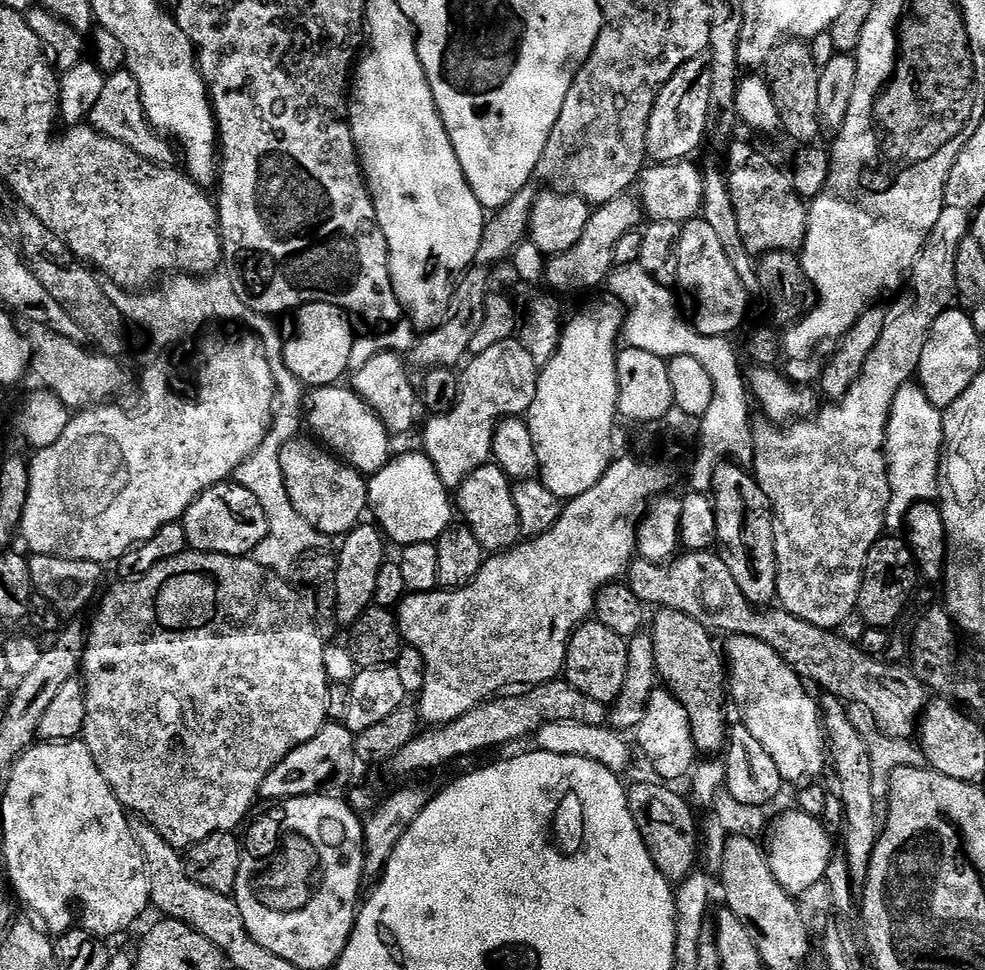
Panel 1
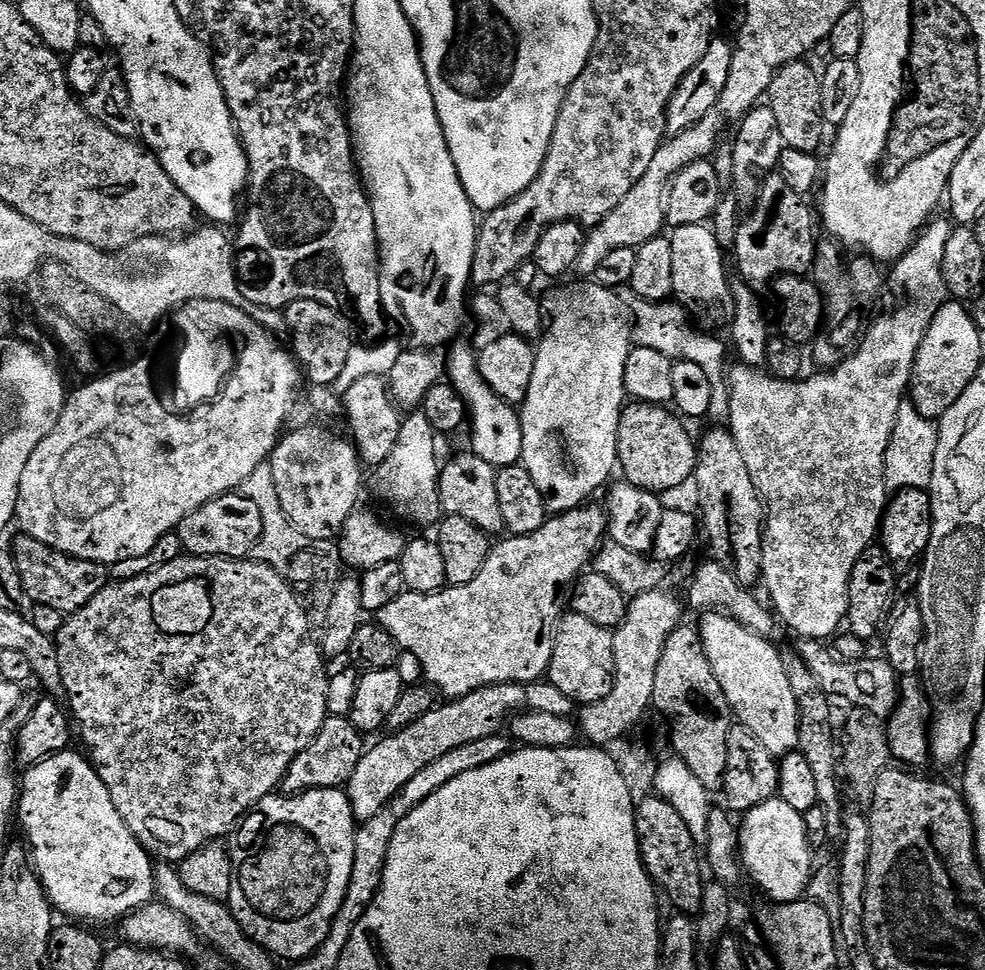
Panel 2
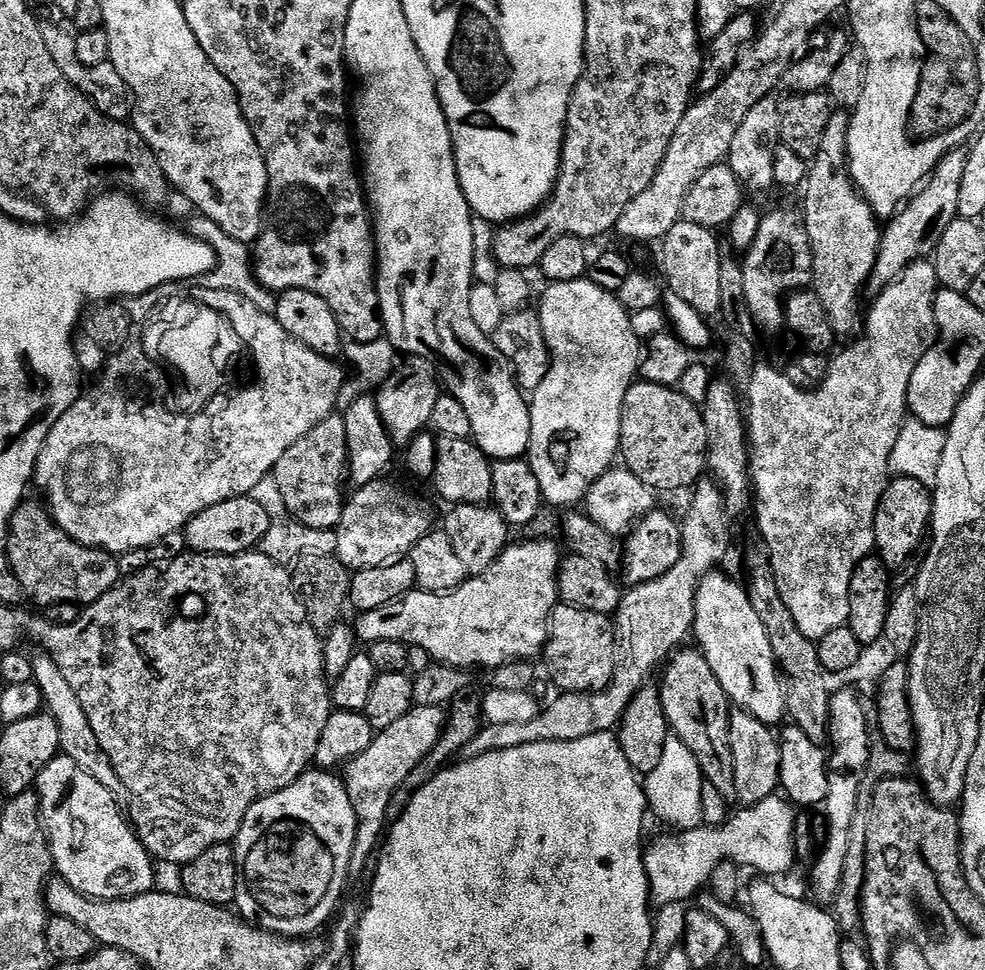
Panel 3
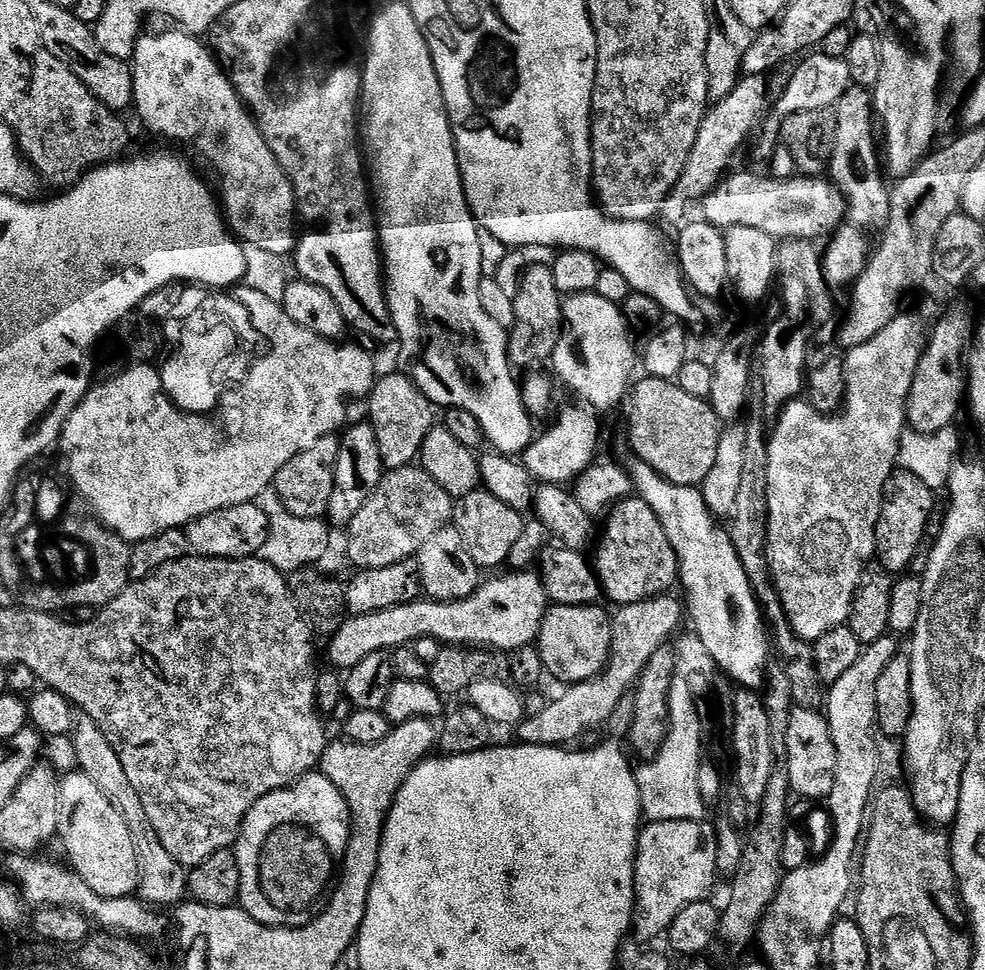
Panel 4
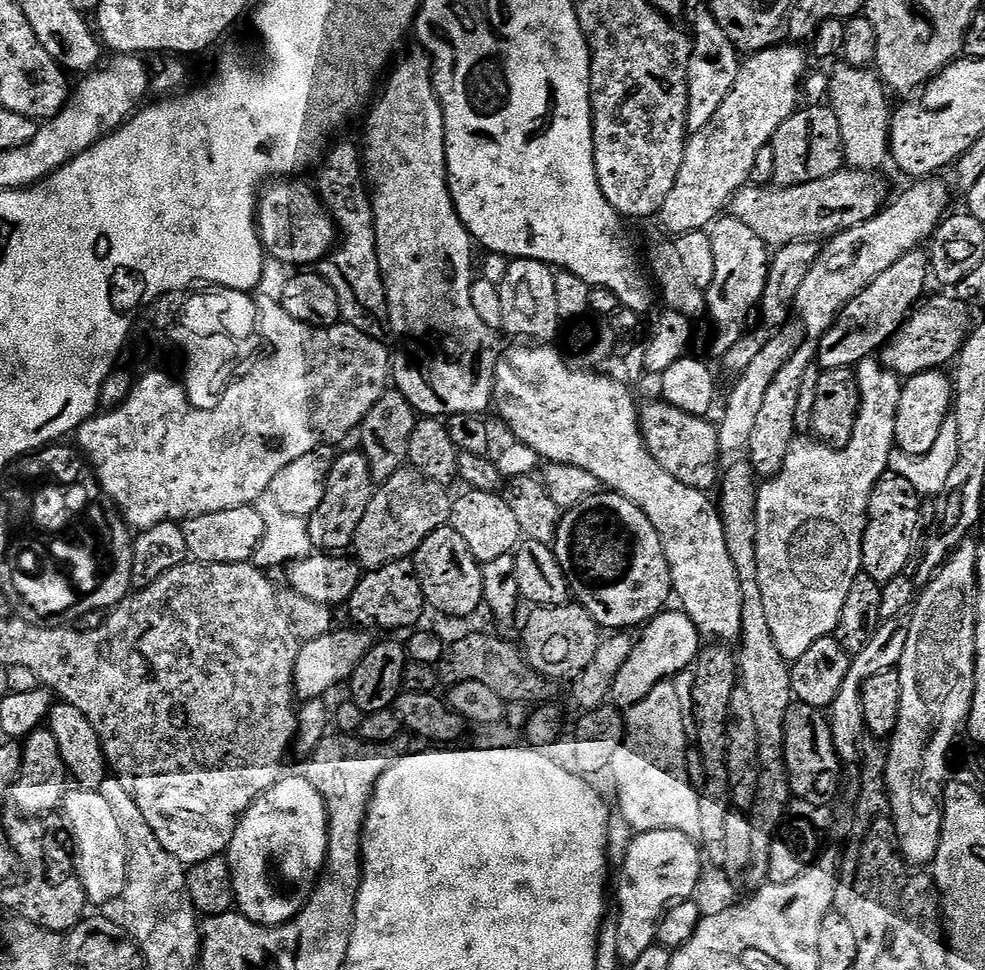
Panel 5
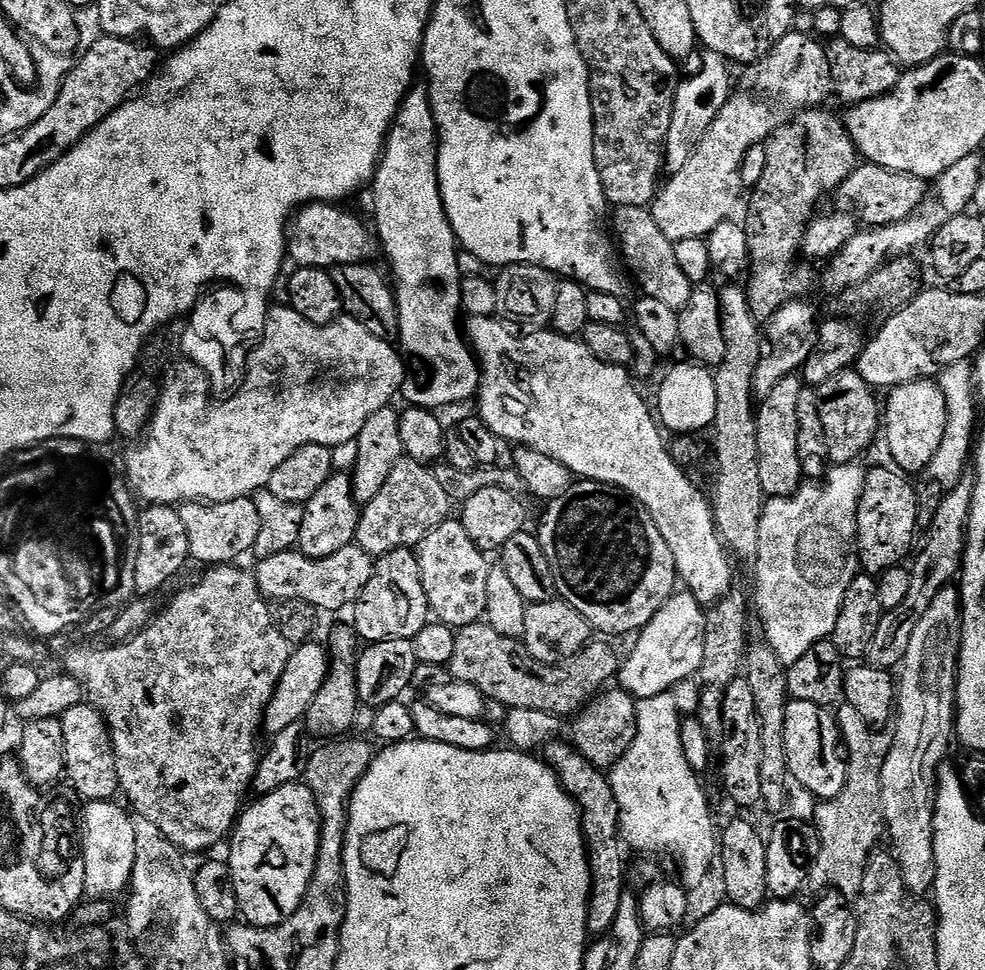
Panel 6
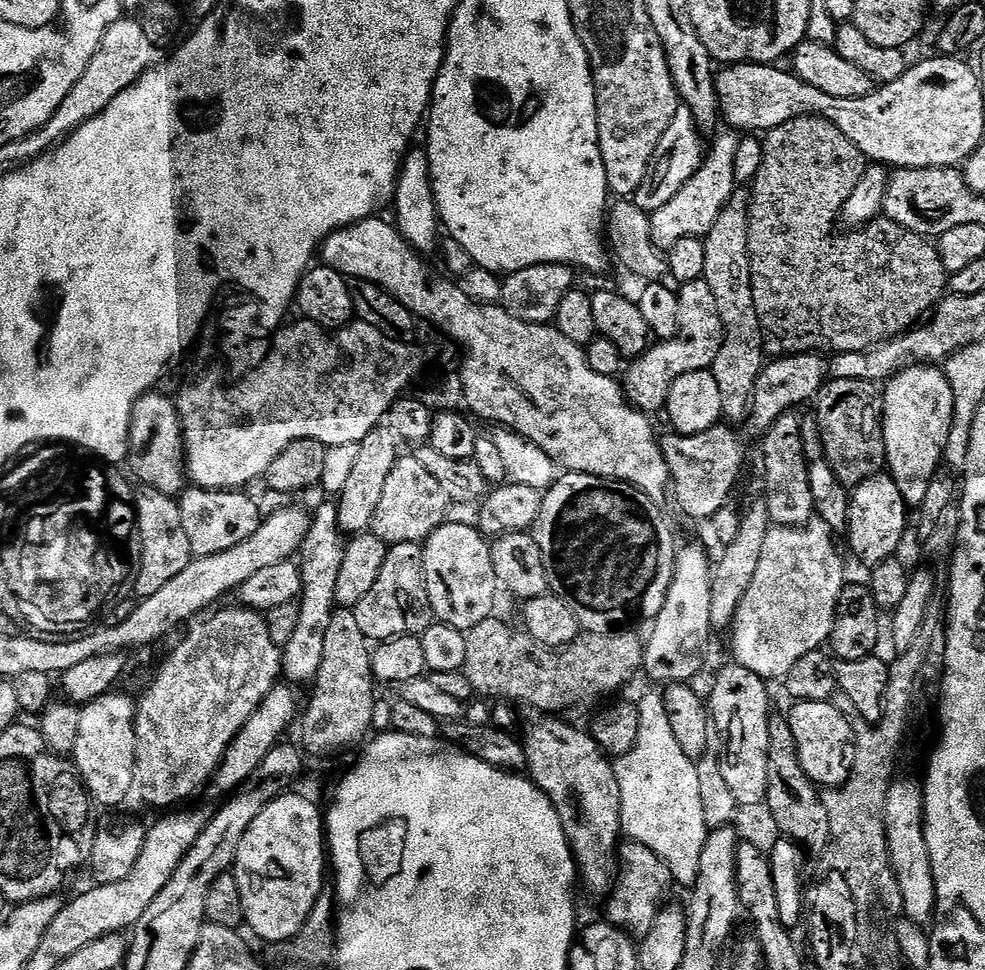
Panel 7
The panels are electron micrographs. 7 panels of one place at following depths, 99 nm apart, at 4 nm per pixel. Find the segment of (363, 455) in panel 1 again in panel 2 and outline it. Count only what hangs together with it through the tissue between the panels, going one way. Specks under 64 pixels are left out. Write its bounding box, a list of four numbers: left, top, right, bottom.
[375,410,441,525]

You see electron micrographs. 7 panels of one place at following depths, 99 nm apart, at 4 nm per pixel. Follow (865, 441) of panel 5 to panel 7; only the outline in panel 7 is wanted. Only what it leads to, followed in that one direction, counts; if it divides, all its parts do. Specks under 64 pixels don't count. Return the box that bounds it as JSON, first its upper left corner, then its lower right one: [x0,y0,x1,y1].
[731,518,845,682]

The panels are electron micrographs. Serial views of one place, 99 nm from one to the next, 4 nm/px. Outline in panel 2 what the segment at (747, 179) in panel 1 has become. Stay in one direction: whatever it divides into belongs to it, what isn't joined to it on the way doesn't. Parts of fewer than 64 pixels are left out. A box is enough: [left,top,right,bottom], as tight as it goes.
[734,175,818,289]

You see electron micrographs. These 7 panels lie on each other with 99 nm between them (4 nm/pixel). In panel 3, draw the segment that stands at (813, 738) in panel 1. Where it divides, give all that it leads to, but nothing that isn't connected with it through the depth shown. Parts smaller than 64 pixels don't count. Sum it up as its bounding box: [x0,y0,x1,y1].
[694,570,787,726]

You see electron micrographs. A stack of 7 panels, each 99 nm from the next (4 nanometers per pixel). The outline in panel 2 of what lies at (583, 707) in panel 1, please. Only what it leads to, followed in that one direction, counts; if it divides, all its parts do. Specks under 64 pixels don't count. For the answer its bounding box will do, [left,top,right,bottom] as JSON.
[346,682,574,821]

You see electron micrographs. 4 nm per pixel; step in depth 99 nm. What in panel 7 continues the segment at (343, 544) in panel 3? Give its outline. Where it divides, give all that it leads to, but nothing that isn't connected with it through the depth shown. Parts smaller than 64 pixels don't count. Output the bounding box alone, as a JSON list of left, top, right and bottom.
[370,454,450,546]

